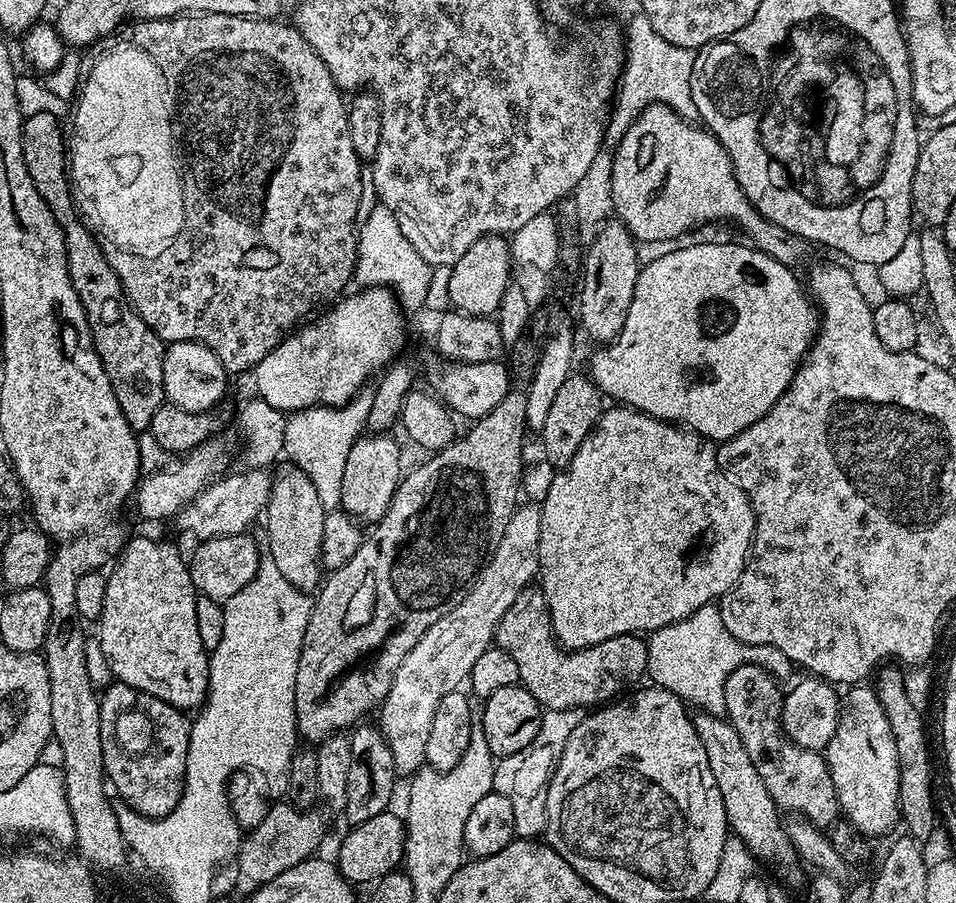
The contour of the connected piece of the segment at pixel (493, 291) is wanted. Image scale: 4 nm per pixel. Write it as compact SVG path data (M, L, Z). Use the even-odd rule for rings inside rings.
M493 234L478 238L458 262L451 265L448 276L448 296L452 299L451 307L466 316L491 317L500 311L500 303L513 279L512 245L503 235Z

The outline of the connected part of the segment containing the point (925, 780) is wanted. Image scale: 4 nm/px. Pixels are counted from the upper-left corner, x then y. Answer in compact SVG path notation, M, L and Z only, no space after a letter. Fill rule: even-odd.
M884 666L875 673L874 689L878 702L882 702L882 710L886 710L886 718L894 734L894 746L898 750L900 820L908 827L905 829L913 839L923 842L938 824L938 800L932 797L932 752L928 749L928 732L920 717L921 709L907 693L905 673L899 667L888 667L896 666Z

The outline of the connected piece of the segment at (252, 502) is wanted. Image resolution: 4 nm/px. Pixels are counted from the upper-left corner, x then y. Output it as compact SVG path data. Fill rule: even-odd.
M243 470L244 472L236 472L231 476L231 474L225 475L223 478L214 481L214 483L204 490L202 494L196 496L192 499L192 503L187 504L185 508L178 513L178 515L175 517L174 523L177 524L178 527L181 528L184 532L189 532L190 535L193 536L193 541L196 542L203 542L205 540L212 540L215 538L215 536L239 536L241 534L247 533L249 531L248 527L251 526L252 523L255 522L256 519L261 519L262 513L267 509L268 507L268 495L272 492L272 476L269 475L267 471L264 470Z

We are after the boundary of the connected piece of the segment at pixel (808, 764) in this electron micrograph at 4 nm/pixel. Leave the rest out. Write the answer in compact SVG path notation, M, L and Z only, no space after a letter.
M744 664L736 668L725 684L725 717L740 736L777 808L803 817L817 828L827 829L840 816L827 761L820 752L798 747L782 735L779 723L784 694L776 682L777 679L760 666Z

